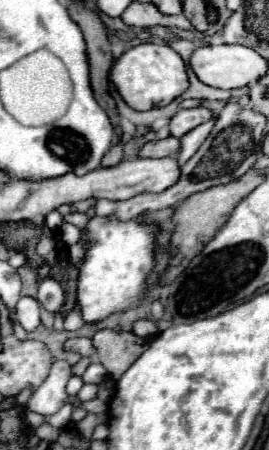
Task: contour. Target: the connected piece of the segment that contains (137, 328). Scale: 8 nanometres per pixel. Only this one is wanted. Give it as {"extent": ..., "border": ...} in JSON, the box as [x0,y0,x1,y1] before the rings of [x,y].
{"extent":[132,320,158,338],"border":[[[136,320],[132,326],[132,332],[140,338],[148,338],[148,336],[154,336],[158,332],[158,328],[156,328],[154,320]]]}

